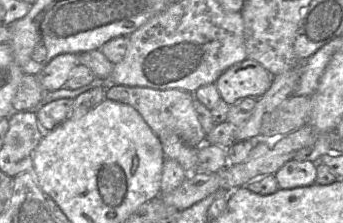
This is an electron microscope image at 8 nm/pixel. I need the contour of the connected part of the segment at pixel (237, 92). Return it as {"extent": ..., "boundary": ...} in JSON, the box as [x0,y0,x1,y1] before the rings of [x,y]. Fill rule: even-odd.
{"extent":[215,58,273,106],"boundary":[[[247,58],[229,67],[215,85],[221,99],[231,106],[246,97],[263,96],[270,89],[273,77],[260,63]]]}

